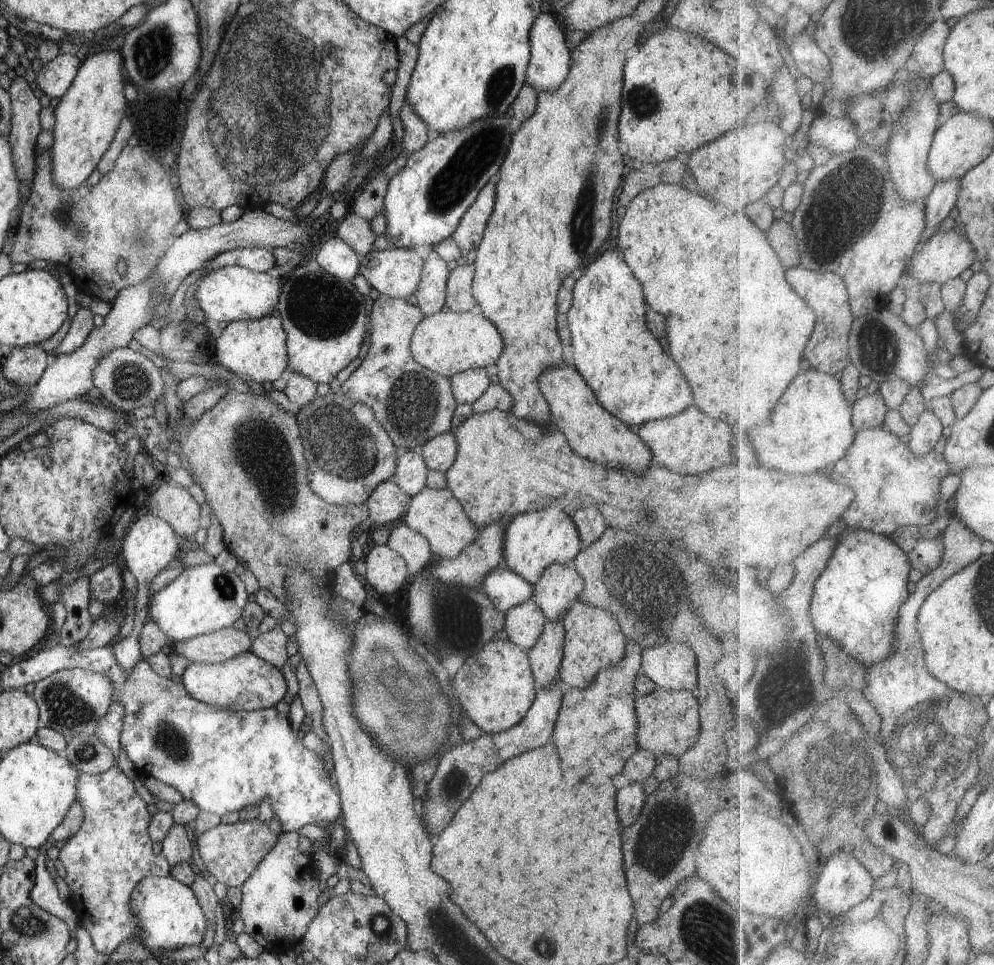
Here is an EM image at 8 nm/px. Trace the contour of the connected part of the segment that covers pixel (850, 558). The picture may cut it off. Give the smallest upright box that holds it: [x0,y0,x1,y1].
[811,526,914,667]

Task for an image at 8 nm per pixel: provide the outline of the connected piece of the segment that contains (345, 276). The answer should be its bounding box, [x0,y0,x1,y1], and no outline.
[315,237,360,281]

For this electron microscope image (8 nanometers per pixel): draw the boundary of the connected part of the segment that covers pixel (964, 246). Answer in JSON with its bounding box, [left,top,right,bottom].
[908,228,978,285]

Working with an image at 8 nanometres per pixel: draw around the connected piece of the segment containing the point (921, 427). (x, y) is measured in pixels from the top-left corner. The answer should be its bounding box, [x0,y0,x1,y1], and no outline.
[908,410,944,457]

